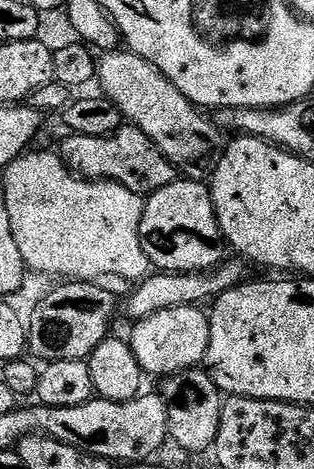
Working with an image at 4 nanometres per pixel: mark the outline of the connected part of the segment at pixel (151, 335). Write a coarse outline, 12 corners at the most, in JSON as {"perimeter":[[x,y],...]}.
{"perimeter":[[194,305],[134,322],[144,374],[163,379],[206,358],[208,314]]}

